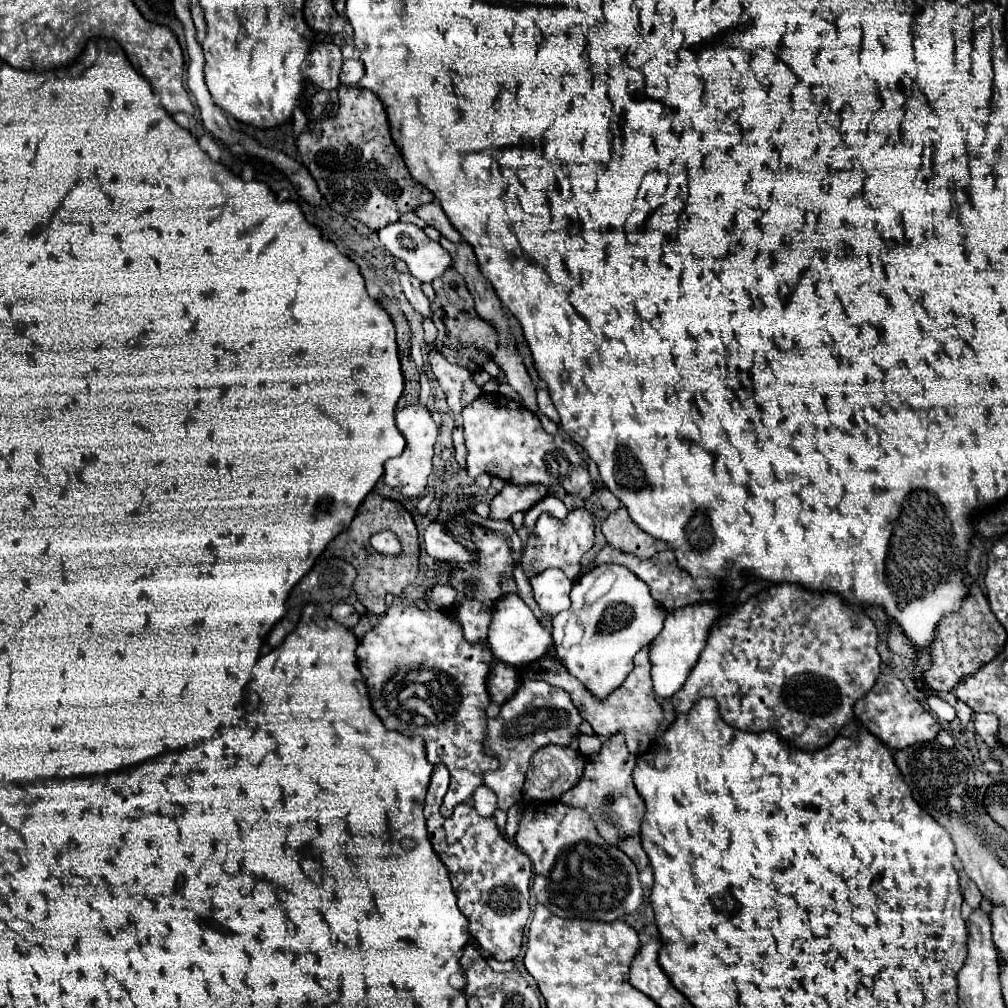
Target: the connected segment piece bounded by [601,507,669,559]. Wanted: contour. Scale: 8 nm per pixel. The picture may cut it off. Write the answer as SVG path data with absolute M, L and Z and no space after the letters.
M621 507L619 511L611 513L603 523L601 523L603 535L607 539L607 543L623 553L631 553L639 559L651 559L653 555L657 555L659 551L669 549L667 543L657 541L653 537L649 537L647 533L643 533L629 517L629 513L625 511L625 507Z

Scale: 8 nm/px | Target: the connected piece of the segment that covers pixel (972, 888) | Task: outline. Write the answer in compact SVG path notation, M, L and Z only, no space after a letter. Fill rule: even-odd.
M969 881L969 883L965 885L965 889L963 889L963 897L965 897L965 903L971 905L973 909L977 909L979 903L981 903L981 899L983 899L981 891L977 889L977 885L975 885L973 881Z

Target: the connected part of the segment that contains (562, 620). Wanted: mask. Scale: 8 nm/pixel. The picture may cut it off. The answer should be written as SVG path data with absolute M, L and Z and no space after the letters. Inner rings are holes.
M615 567L617 581L613 589L597 601L587 601L585 595L571 593L571 609L553 617L553 641L557 659L575 675L595 697L607 697L617 689L633 669L633 657L641 647L647 647L663 629L667 611L651 597L649 587L627 567Z

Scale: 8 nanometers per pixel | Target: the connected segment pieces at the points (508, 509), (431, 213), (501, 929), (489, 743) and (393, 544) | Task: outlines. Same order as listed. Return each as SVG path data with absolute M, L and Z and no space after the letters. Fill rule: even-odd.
M505 483L505 487L491 501L491 519L509 519L515 511L527 511L547 493L549 489L545 485Z
M431 201L431 203L425 203L425 205L419 205L415 209L415 213L427 223L427 225L433 225L443 237L451 239L451 241L461 241L461 233L451 225L451 221L447 219L445 211L441 209L439 201Z
M457 805L453 815L443 821L439 807L425 807L425 817L429 839L435 851L439 851L439 857L443 843L445 857L441 861L447 863L451 885L459 899L457 905L469 919L471 937L497 961L515 959L521 953L523 929L529 919L529 857L503 837L493 817L481 817L471 805Z
M537 679L521 681L515 695L501 705L501 713L487 723L485 751L499 757L501 767L497 771L487 771L483 775L483 783L497 793L499 807L503 811L521 801L521 787L529 769L531 755L549 743L567 745L573 737L579 735L581 723L583 717L565 689Z
M377 533L377 535L373 535L371 545L379 553L389 553L389 555L399 553L399 543L397 543L397 537L393 533Z

